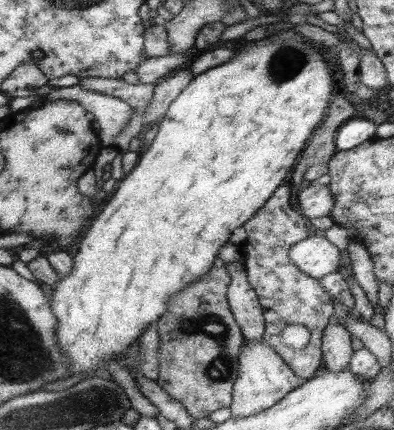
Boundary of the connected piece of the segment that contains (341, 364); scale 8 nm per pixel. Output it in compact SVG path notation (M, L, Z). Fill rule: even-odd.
M331 322L323 330L321 338L321 352L323 352L323 370L337 372L345 370L351 362L353 350L349 346L349 336L351 332L345 330L339 322Z

